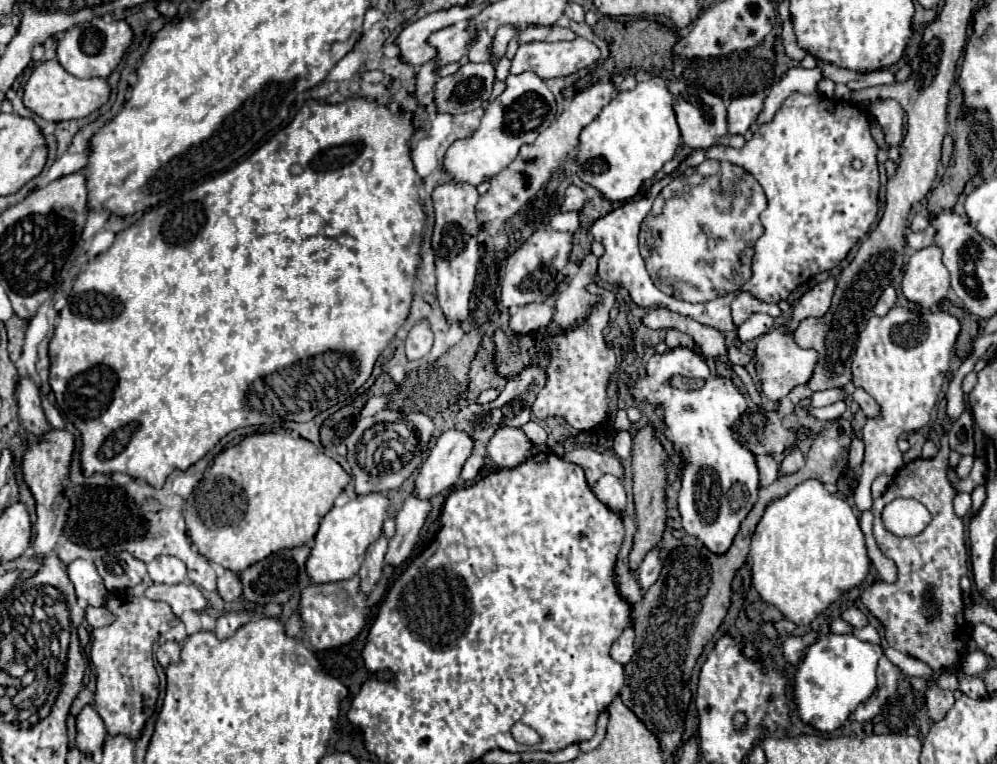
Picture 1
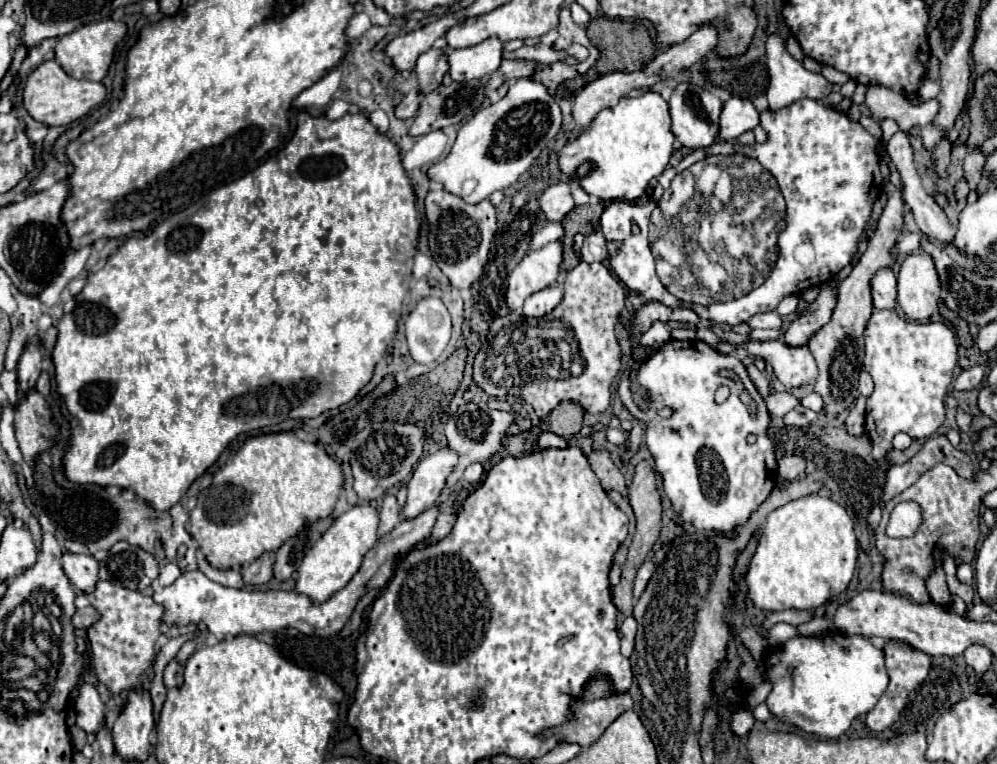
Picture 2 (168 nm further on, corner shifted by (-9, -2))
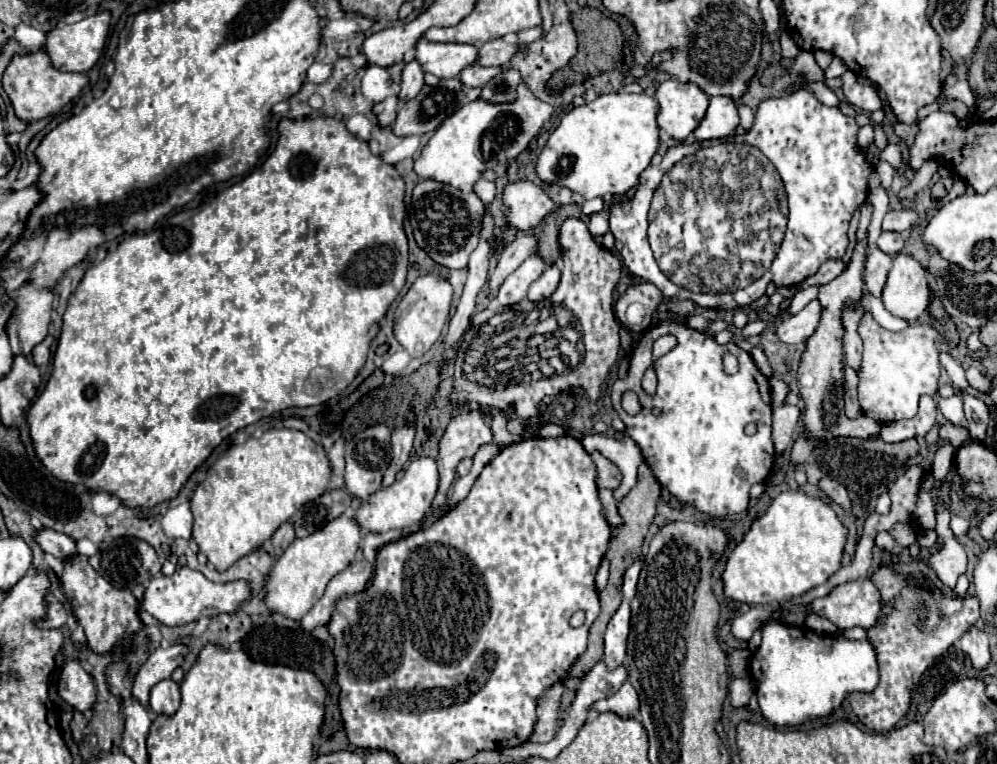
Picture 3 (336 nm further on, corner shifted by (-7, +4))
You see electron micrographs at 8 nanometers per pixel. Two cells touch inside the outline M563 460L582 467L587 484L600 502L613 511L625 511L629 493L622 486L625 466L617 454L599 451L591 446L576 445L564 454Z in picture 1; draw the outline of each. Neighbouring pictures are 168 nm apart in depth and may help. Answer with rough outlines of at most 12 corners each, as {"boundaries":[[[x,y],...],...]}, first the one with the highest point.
{"boundaries":[[[575,446],[563,460],[584,470],[589,487],[606,474],[623,479],[617,454]],[[606,474],[591,486],[609,509],[625,511],[629,493]]]}

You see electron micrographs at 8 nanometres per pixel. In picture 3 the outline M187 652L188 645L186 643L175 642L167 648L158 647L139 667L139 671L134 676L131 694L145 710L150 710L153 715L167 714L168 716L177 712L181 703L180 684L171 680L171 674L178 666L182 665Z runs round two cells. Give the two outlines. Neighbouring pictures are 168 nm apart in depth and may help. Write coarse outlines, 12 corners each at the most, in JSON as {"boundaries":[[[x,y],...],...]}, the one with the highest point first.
{"boundaries":[[[186,643],[158,647],[139,667],[131,694],[150,710],[151,688],[182,665]],[[161,680],[151,688],[153,715],[172,716],[181,703],[180,684]]]}

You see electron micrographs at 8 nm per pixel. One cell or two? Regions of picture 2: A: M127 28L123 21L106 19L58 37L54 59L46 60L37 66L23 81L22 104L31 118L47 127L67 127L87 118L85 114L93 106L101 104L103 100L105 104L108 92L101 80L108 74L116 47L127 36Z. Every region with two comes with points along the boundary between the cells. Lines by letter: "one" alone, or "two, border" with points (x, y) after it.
A: two, border (54, 58), (68, 75), (77, 79), (100, 81)

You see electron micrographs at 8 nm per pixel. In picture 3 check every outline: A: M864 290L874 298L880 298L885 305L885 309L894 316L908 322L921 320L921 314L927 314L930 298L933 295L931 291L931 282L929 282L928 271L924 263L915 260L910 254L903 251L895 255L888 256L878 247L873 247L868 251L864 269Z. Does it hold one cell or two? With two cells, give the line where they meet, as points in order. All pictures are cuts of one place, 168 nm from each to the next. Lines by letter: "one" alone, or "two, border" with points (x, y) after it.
A: two, border (892, 257), (891, 266), (882, 288), (881, 298)

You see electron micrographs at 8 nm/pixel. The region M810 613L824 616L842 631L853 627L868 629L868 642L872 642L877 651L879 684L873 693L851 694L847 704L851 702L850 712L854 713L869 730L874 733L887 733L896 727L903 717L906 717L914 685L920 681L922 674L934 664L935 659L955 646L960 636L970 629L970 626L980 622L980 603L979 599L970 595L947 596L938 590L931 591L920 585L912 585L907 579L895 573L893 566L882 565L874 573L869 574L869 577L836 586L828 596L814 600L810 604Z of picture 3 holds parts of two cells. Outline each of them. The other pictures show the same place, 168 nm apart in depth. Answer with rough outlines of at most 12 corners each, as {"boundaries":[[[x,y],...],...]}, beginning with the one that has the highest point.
{"boundaries":[[[869,578],[884,602],[868,628],[880,680],[850,712],[887,733],[914,685],[970,626],[979,599]],[[869,577],[836,586],[810,613],[837,629],[871,628],[882,615]]]}

